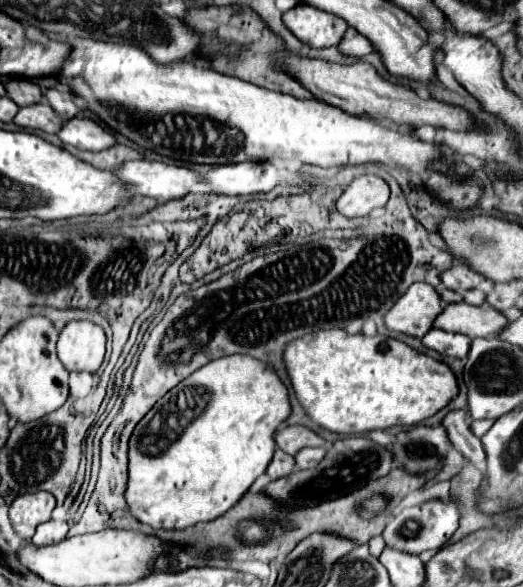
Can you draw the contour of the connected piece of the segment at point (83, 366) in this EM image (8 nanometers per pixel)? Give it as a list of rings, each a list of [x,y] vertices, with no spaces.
[[[70,321],[58,337],[58,357],[72,371],[96,373],[104,361],[106,335],[90,321]]]

